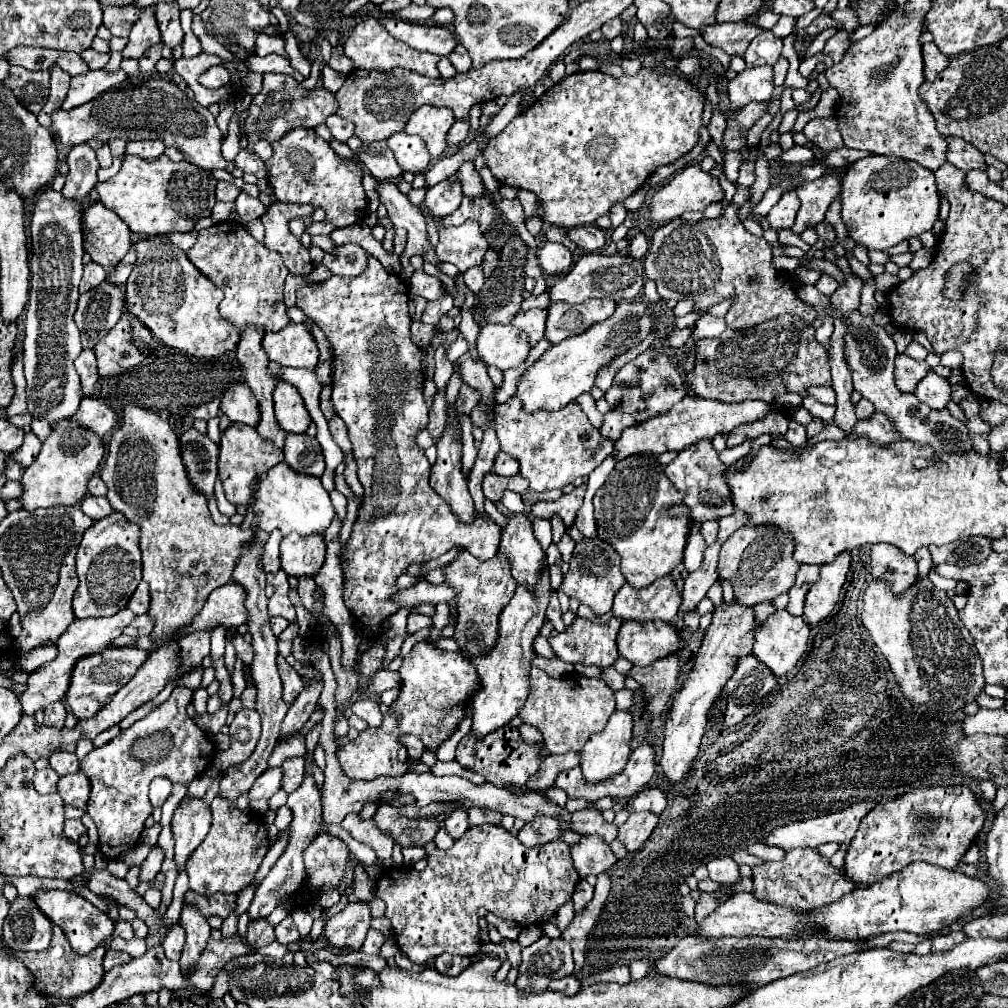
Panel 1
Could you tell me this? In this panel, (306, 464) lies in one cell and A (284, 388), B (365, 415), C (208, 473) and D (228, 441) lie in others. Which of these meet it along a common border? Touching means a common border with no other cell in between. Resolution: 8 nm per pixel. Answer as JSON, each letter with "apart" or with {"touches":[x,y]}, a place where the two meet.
{"A":{"touches":[296,432]},"B":"apart","C":"apart","D":{"touches":[283,454]}}

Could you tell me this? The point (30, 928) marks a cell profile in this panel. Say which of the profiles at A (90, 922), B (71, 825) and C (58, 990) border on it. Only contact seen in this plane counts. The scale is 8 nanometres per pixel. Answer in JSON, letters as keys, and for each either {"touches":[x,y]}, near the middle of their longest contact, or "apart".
{"A":{"touches":[41,910]},"B":"apart","C":{"touches":[40,950]}}

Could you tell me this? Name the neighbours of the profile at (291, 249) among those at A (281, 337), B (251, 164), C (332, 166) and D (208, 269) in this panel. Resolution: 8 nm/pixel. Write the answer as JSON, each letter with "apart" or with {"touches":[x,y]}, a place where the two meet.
{"A":"apart","B":"apart","C":{"touches":[297,203]},"D":{"touches":[278,255]}}

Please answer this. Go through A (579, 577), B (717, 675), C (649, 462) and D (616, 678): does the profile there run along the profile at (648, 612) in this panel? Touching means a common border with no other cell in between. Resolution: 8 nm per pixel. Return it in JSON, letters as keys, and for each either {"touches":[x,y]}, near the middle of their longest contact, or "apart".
{"A":{"touches":[615,595]},"B":"apart","C":{"touches":[648,584]},"D":"apart"}

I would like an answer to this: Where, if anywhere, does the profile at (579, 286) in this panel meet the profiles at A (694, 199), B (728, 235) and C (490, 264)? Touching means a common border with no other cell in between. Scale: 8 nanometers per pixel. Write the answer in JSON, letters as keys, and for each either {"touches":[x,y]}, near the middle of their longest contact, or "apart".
{"A":"apart","B":{"touches":[642,269]},"C":"apart"}

